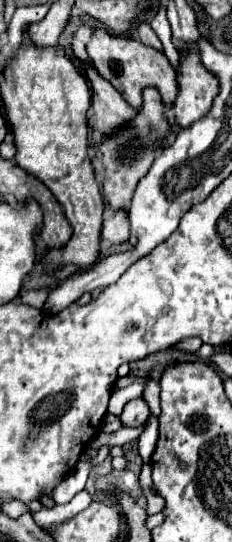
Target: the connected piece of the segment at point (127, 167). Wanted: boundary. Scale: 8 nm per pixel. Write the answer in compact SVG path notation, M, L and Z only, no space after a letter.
M144 89L142 99L142 107L136 111L136 119L132 119L128 129L122 129L112 137L104 137L104 141L92 145L92 167L96 175L104 177L102 193L106 201L116 211L126 213L128 205L132 203L132 193L152 167L152 161L160 155L160 151L166 149L166 145L172 145L176 139L176 133L170 131L170 123L164 115L164 101L160 101L160 93L156 93L156 89Z

